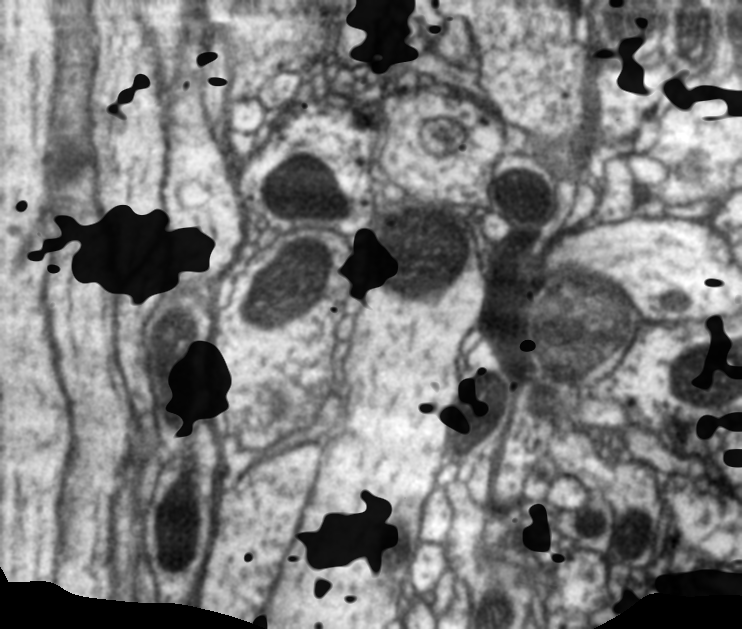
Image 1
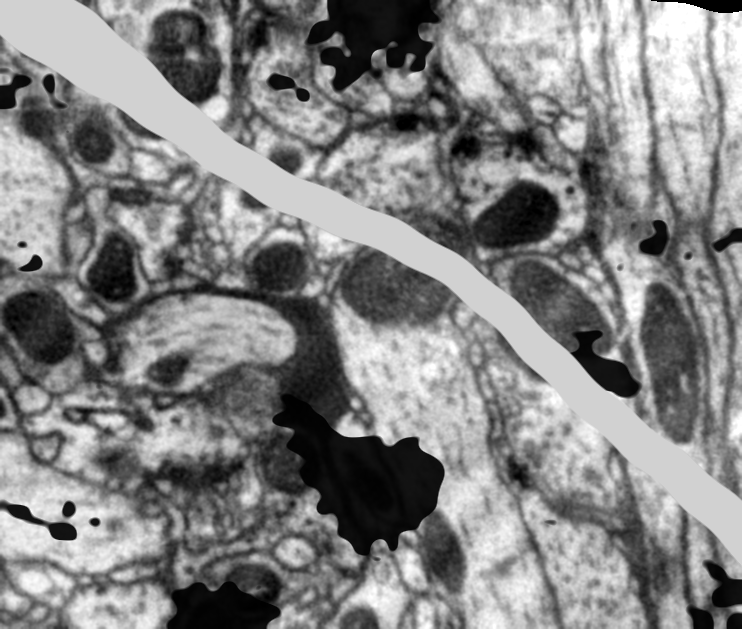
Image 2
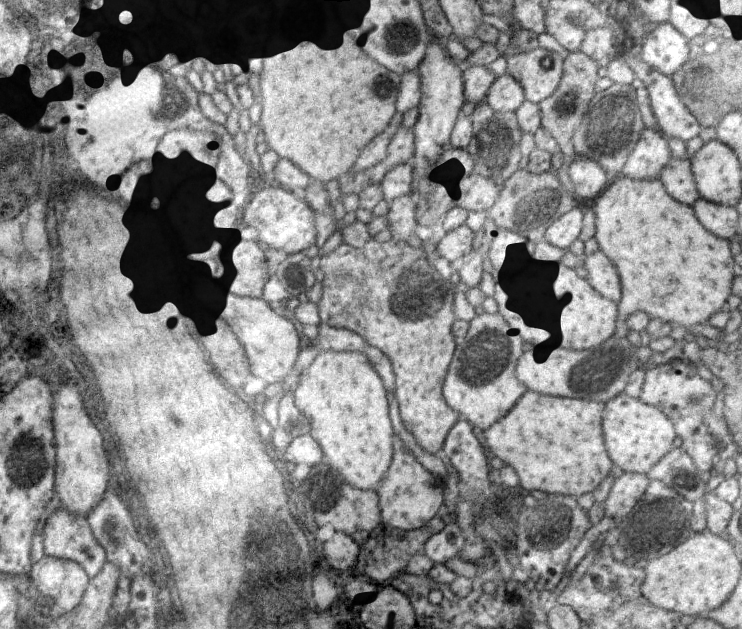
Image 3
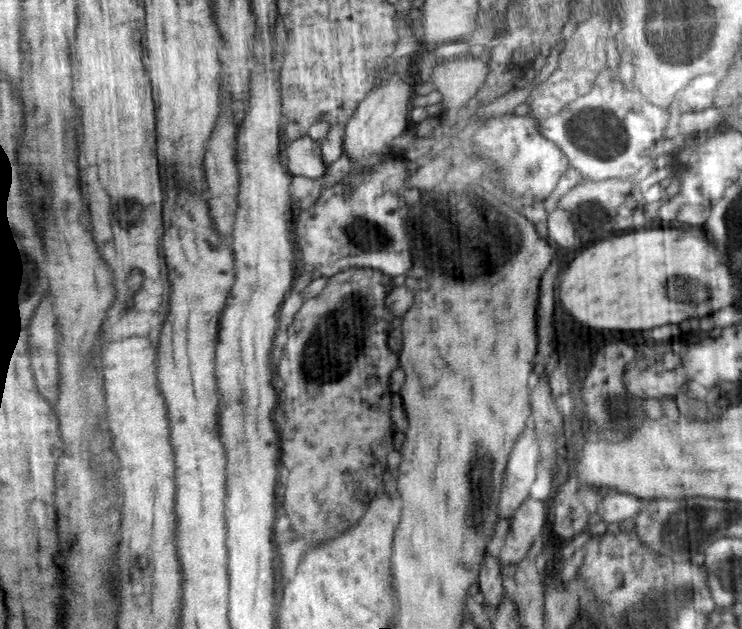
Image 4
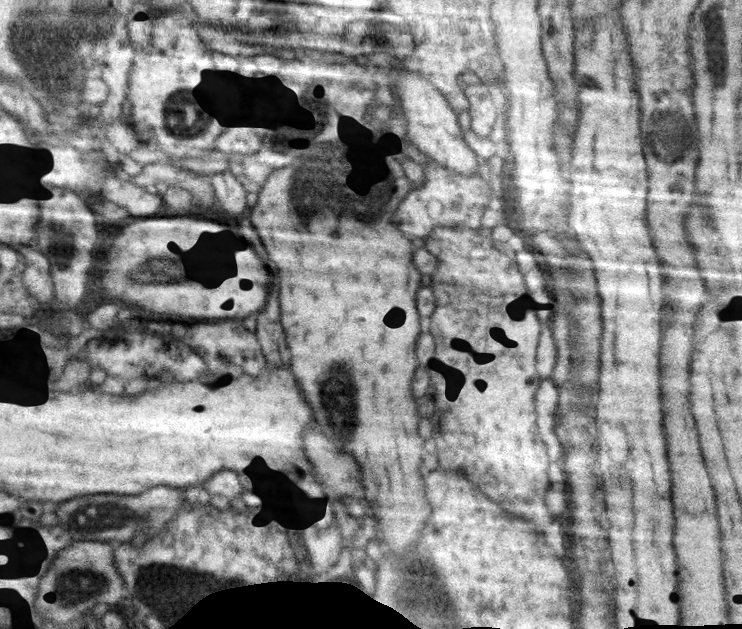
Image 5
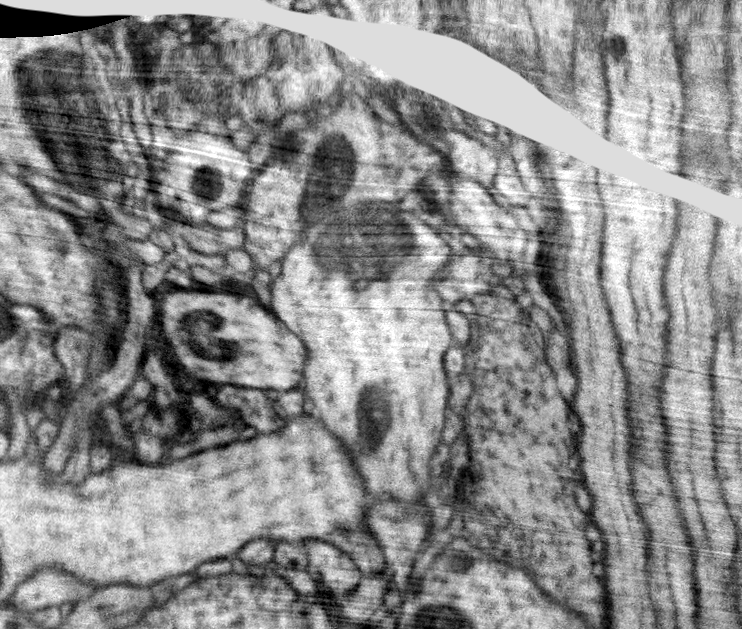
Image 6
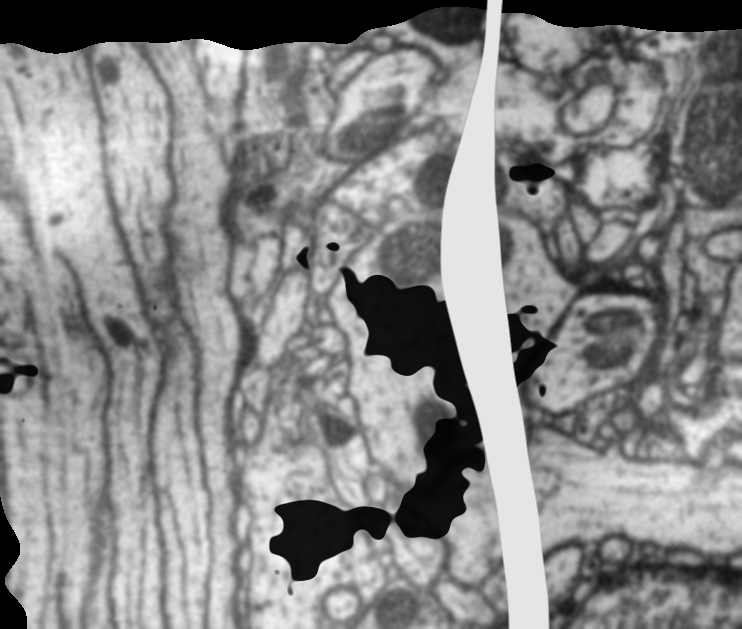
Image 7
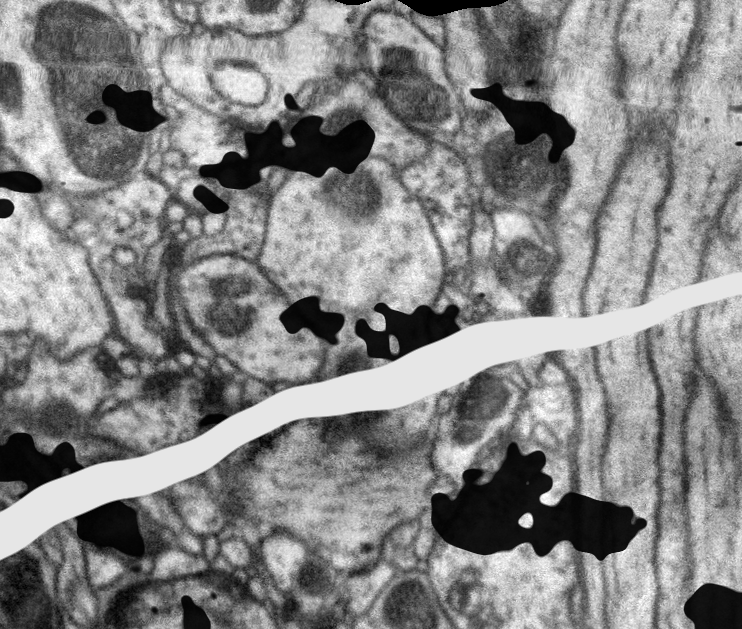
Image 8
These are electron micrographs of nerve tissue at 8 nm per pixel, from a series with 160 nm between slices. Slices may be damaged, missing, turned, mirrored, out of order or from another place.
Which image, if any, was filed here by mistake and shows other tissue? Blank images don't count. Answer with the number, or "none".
3

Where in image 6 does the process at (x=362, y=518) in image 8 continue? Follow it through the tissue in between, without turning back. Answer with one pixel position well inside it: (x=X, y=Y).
(x=296, y=484)

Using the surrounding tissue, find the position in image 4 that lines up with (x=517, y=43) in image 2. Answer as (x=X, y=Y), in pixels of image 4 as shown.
(x=341, y=60)

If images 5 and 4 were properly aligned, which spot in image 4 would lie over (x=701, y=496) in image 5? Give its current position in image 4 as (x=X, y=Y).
(x=133, y=568)

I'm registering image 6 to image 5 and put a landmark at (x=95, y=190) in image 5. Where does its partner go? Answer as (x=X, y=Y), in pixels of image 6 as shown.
(x=118, y=256)

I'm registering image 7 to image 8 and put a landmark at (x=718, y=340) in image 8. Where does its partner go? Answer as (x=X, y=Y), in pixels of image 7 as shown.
(x=89, y=363)

